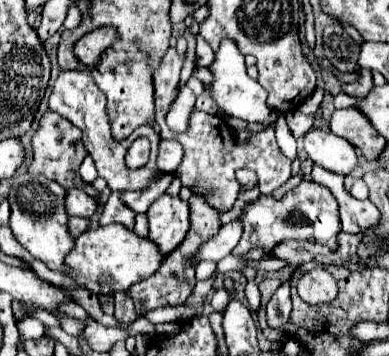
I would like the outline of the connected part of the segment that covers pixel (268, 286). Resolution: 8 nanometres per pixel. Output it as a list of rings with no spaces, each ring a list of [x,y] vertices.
[[[265,279],[258,285],[261,292],[261,304],[258,312],[266,308],[268,301],[273,296],[280,283],[281,282],[277,279]]]

